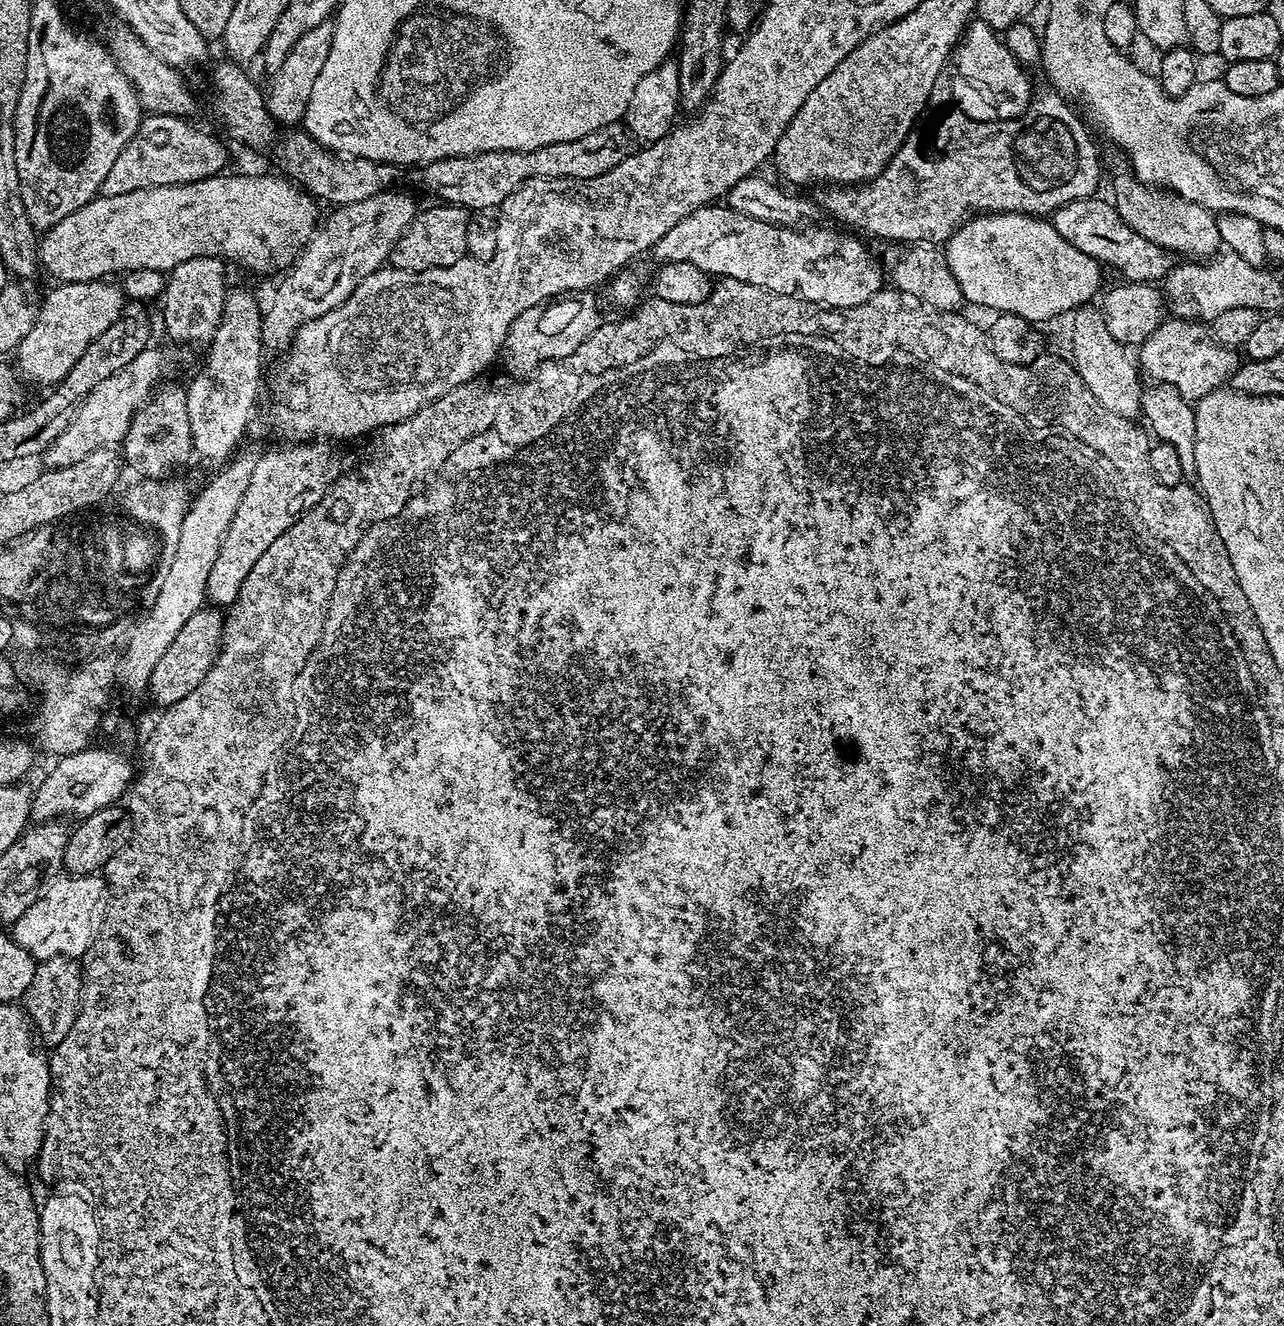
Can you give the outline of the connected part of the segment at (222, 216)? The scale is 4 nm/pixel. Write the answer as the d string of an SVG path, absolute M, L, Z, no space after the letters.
M228 175L211 176L205 180L195 180L192 184L171 184L170 186L158 186L157 188L130 190L130 194L118 194L117 196L97 195L95 200L78 210L74 210L74 214L62 218L62 222L58 222L43 233L42 239L38 244L43 271L45 273L48 271L56 279L56 282L83 286L87 280L96 280L99 276L112 276L115 272L125 274L134 270L156 270L167 274L172 271L174 266L178 266L195 256L223 257L225 261L231 262L233 260L234 263L241 264L244 268L253 268L256 272L268 272L271 268L281 267L280 269L283 269L285 266L292 264L318 227L318 217L316 218L317 201L309 193L305 192L303 188L297 186L291 179L285 178L283 175L280 175L281 177Z

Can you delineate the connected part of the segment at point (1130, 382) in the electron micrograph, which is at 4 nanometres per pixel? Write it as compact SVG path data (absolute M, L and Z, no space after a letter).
M1082 306L1073 313L1072 320L1072 355L1071 361L1079 372L1084 384L1092 391L1095 399L1107 411L1125 419L1135 419L1140 413L1141 394L1143 392L1140 374L1135 361L1128 359L1129 352L1125 345L1116 341L1105 326L1099 309Z

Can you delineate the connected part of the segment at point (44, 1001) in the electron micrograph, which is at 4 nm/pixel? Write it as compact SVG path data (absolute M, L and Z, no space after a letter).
M59 956L49 960L41 960L34 970L34 978L30 978L30 986L26 986L22 997L22 1007L28 1017L35 1035L55 1046L70 1034L74 1022L80 1013L80 997L86 987L86 979L71 956Z

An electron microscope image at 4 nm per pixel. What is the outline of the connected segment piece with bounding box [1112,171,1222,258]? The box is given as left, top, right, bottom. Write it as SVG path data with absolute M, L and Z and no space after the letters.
M1127 171L1118 173L1113 182L1112 197L1116 213L1142 238L1162 246L1180 258L1212 258L1221 251L1217 217L1209 209L1175 192L1160 191L1140 183Z

